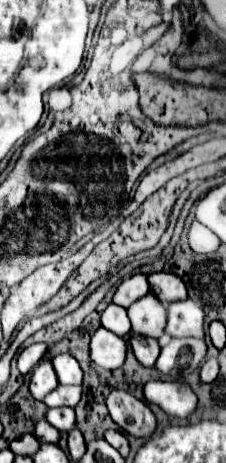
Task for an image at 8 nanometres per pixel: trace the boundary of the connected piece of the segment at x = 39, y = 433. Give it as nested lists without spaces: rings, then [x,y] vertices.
[[[41,419],[41,421],[35,425],[35,437],[37,437],[41,443],[59,443],[61,433],[59,433],[57,429],[53,429],[53,425],[49,425],[45,419]]]

